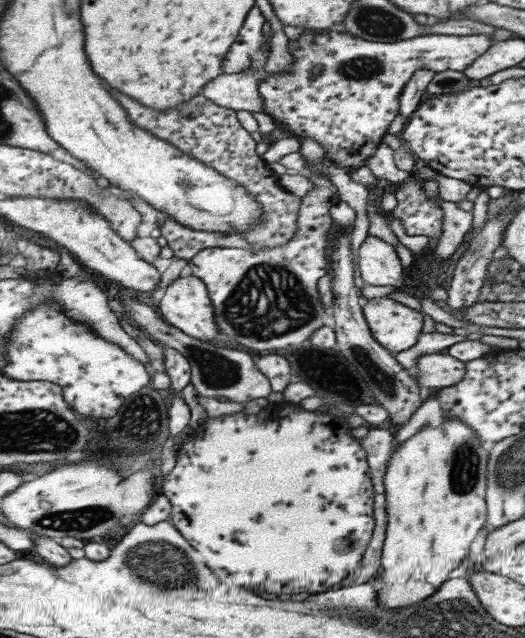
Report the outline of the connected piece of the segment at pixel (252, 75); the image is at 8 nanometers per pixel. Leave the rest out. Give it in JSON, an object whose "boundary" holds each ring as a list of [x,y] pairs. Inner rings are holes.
{"boundary":[[[248,68],[240,74],[223,74],[210,80],[201,94],[216,104],[237,112],[263,112],[259,83],[265,75],[263,70],[256,68]]]}

